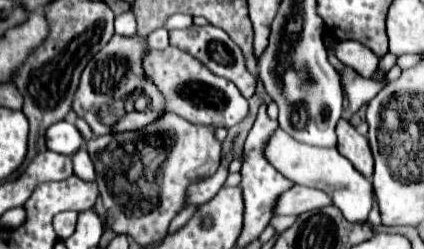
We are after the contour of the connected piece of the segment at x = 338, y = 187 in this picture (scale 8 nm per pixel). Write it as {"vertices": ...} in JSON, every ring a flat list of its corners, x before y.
{"vertices":[[278,128,266,142,264,156,282,176,292,180,294,184,304,184,330,194,334,206,342,210,348,222,366,222,368,212,372,208,372,184,346,158,342,158,342,154,336,148,306,146,290,138,286,132,282,132,282,128]]}

